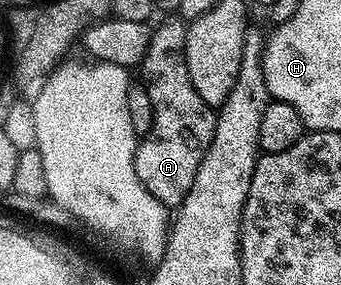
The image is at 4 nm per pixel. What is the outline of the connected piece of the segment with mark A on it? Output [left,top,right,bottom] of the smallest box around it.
[132,37,216,208]

